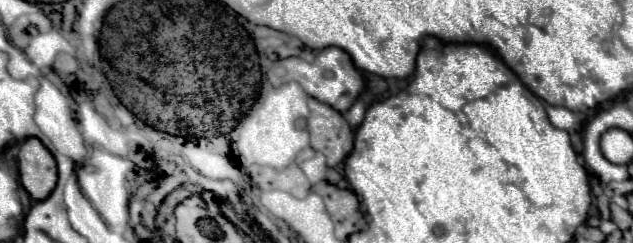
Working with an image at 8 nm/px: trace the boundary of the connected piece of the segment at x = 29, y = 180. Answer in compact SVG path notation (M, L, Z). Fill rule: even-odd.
M27 139L19 147L21 183L35 201L51 195L57 183L57 165L49 149L39 139Z

